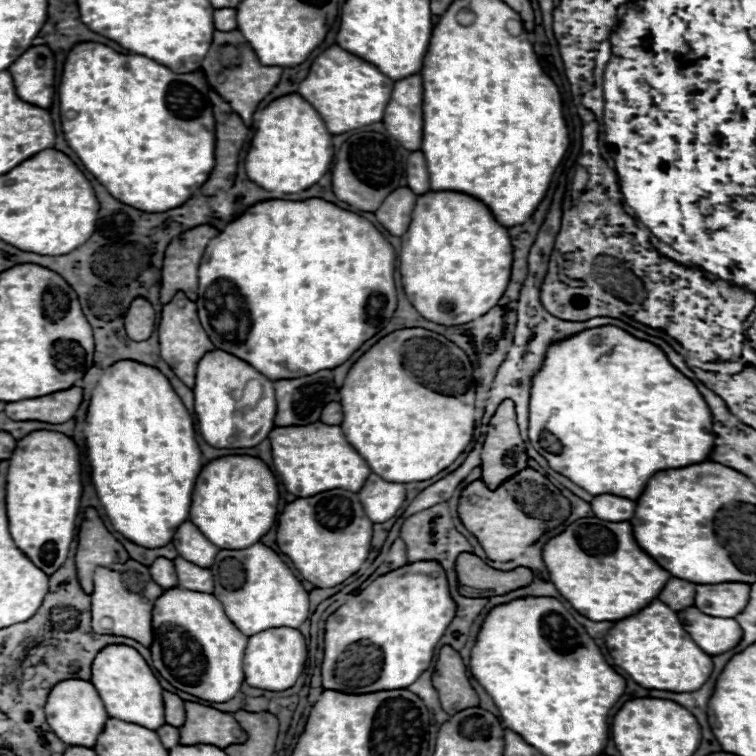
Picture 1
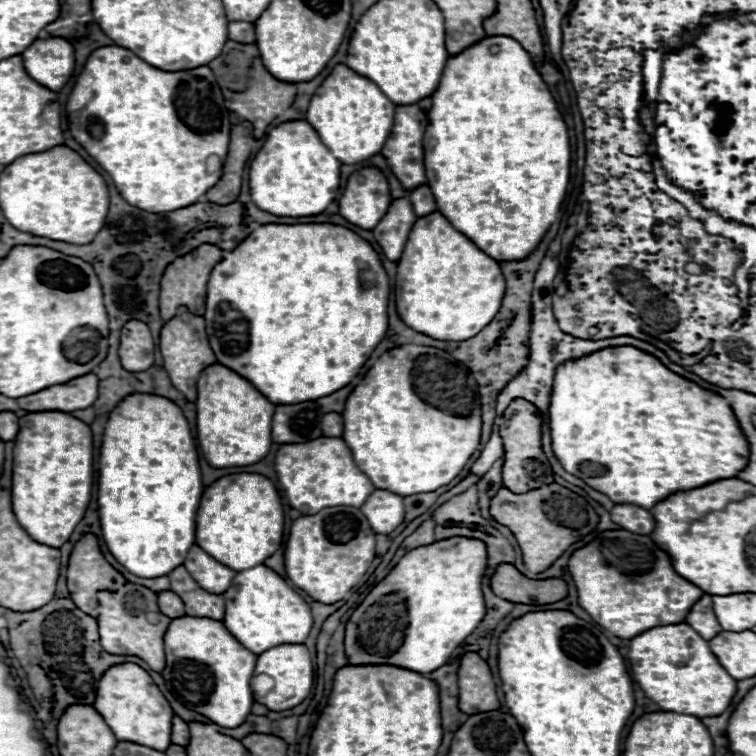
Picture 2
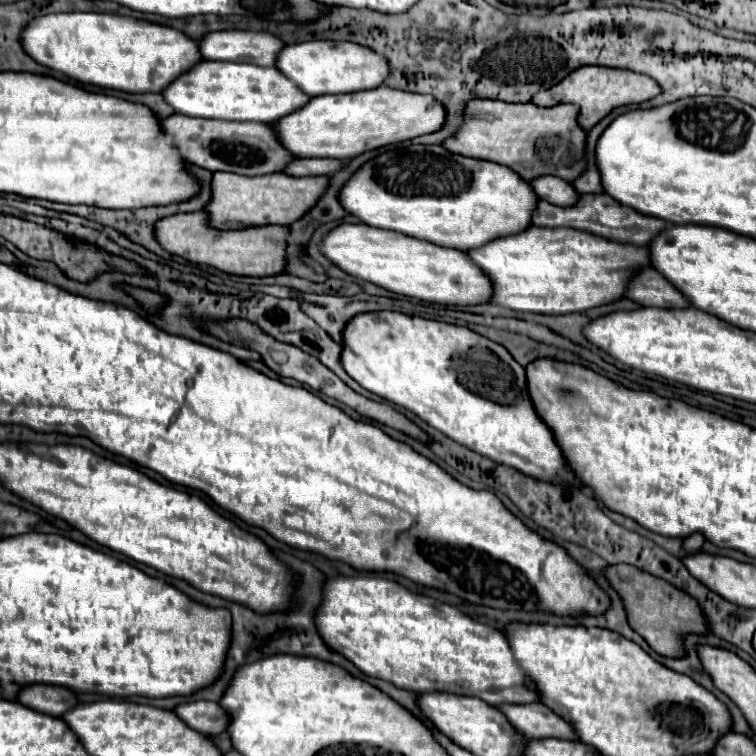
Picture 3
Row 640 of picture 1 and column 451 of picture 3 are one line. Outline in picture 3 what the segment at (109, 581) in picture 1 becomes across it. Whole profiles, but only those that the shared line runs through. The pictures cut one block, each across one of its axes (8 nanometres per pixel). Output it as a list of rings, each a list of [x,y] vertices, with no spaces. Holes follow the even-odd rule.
[[[472,100],[464,112],[462,128],[444,142],[446,150],[504,164],[526,182],[540,176],[558,176],[574,182],[586,170],[586,132],[578,124],[576,104],[540,108],[532,102],[510,104],[502,100]]]

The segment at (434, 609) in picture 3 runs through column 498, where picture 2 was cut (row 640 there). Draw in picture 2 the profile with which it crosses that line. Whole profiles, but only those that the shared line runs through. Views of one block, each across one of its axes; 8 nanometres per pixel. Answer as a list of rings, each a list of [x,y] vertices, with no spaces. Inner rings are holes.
[[[688,624],[658,626],[630,640],[630,670],[650,700],[664,712],[688,716],[720,716],[736,694],[736,680],[718,664],[708,642],[700,638]]]

